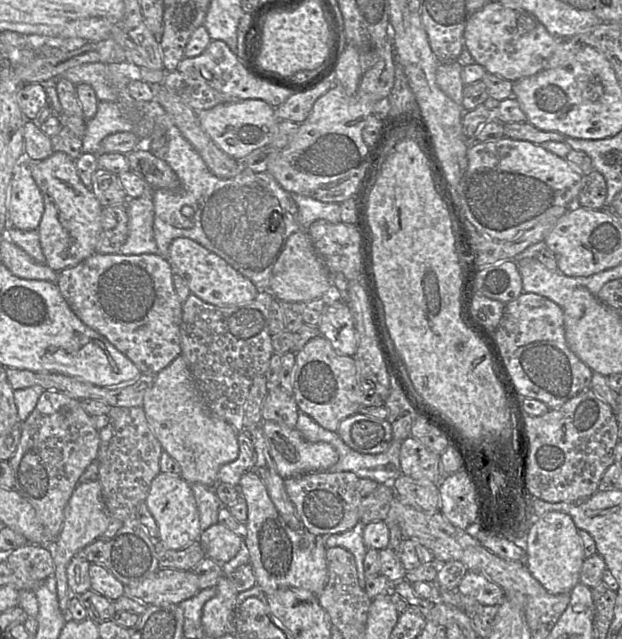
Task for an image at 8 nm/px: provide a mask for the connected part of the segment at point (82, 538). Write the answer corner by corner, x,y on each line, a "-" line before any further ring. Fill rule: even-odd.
95,480
79,483
64,509
63,527
58,538
53,543
44,545
48,546
53,553
55,565
53,576
56,580
59,606
63,612
67,613
68,601
73,596
67,585
67,566
81,549
102,537
109,525
110,517
102,496
102,486
100,482

